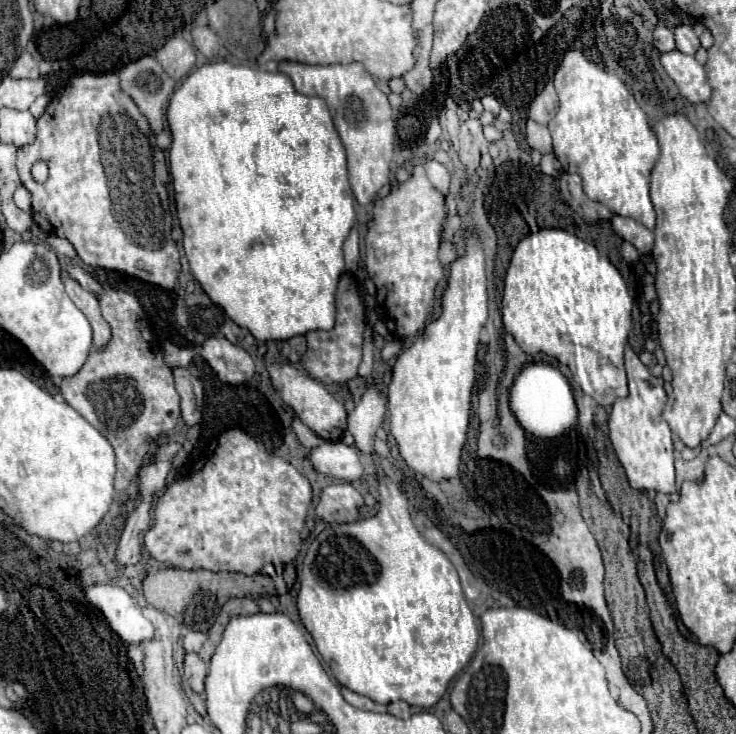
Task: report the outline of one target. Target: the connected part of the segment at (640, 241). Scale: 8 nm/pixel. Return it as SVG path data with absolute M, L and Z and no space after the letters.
M612 215L610 223L612 223L612 229L622 239L632 243L640 253L646 253L646 251L652 249L654 233L650 229L646 229L642 223L634 221L634 219L628 219L628 217L620 217L620 215Z

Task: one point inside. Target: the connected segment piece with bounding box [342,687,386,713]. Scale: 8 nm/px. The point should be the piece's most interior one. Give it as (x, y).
(353, 698)

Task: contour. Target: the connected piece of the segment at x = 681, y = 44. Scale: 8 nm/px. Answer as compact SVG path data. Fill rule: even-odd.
M678 25L674 29L674 37L676 37L676 49L678 51L684 51L688 55L694 55L700 49L698 35L694 33L694 29L690 25Z

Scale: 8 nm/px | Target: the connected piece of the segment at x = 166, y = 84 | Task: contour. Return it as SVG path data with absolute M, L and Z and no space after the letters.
M150 55L124 65L118 71L118 77L122 91L138 101L136 105L140 113L148 119L152 133L158 135L164 127L164 107L174 91L176 81L170 79L160 63Z

